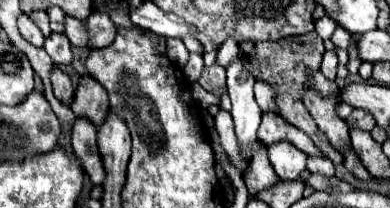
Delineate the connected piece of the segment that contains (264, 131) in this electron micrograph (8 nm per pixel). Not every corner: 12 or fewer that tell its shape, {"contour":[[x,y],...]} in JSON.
{"contour":[[264,113],[258,139],[290,141],[310,157],[326,157],[308,135],[278,113]]}

